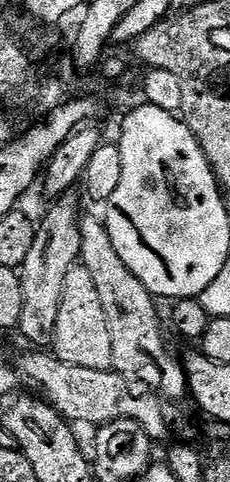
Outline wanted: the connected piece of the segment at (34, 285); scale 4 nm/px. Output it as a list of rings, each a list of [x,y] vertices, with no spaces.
[[[68,193],[62,197],[56,198],[54,202],[52,202],[55,204],[52,205],[51,212],[49,212],[43,220],[38,220],[35,229],[35,236],[33,237],[33,245],[29,249],[29,253],[25,256],[25,261],[23,262],[22,267],[18,268],[19,280],[21,281],[21,297],[25,297],[25,305],[21,305],[21,321],[19,322],[17,331],[18,334],[23,334],[24,337],[31,342],[28,344],[34,345],[39,349],[47,349],[54,344],[55,334],[57,333],[57,312],[61,309],[61,297],[65,293],[65,276],[69,273],[69,269],[73,269],[79,263],[79,254],[81,253],[81,229],[79,228],[81,211],[78,211],[78,209],[74,207],[75,199],[73,196],[74,194]]]

